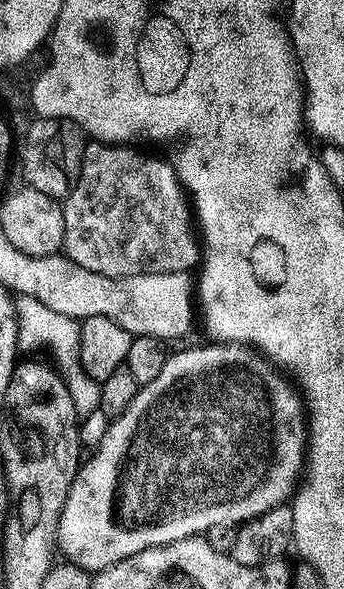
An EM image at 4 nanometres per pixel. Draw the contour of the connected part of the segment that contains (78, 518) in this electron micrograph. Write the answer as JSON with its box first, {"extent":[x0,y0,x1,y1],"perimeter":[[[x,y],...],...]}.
{"extent":[55,343,302,571],"perimeter":[[[207,343],[200,345],[197,349],[184,349],[181,353],[173,352],[168,358],[168,362],[150,379],[150,383],[139,386],[134,395],[134,399],[118,416],[111,418],[108,430],[104,433],[104,438],[100,441],[100,446],[92,453],[92,458],[85,460],[76,470],[74,480],[68,486],[68,494],[64,500],[64,506],[60,511],[60,518],[56,523],[55,544],[60,545],[60,549],[65,553],[65,558],[71,559],[76,565],[85,571],[99,571],[118,563],[130,554],[138,550],[148,548],[151,545],[163,544],[169,538],[187,537],[189,535],[200,535],[215,523],[216,517],[212,514],[212,509],[219,505],[224,505],[227,501],[236,501],[239,497],[248,497],[251,493],[264,493],[272,485],[273,504],[283,504],[293,496],[298,485],[296,472],[302,469],[302,441],[292,434],[292,420],[296,413],[292,409],[287,409],[287,405],[292,405],[296,401],[295,392],[288,393],[284,386],[284,381],[278,374],[272,373],[268,377],[268,393],[264,390],[264,385],[256,381],[254,374],[248,370],[249,350],[240,343]]]}

